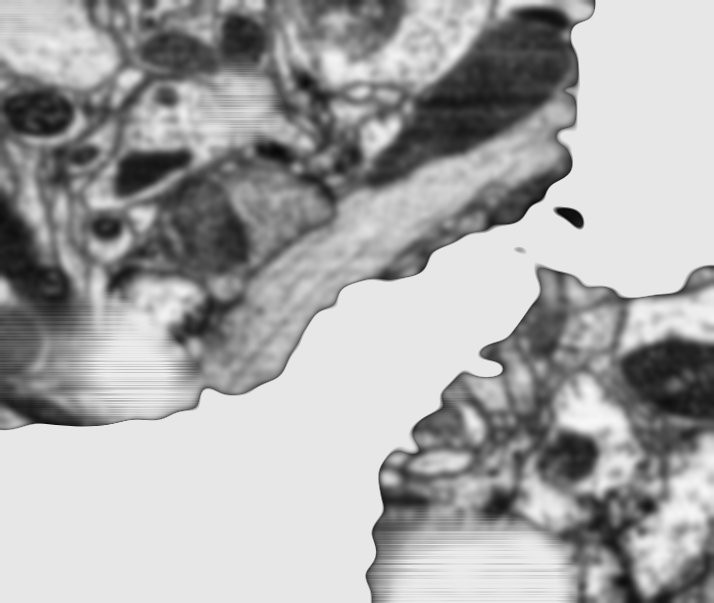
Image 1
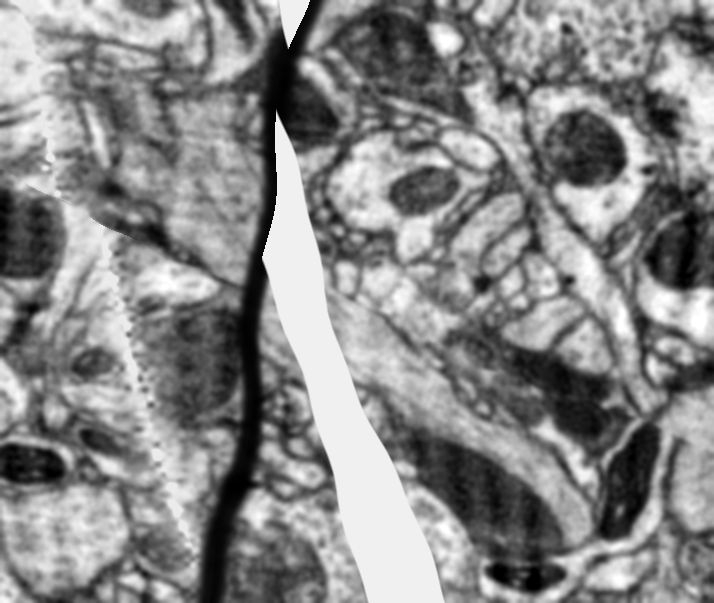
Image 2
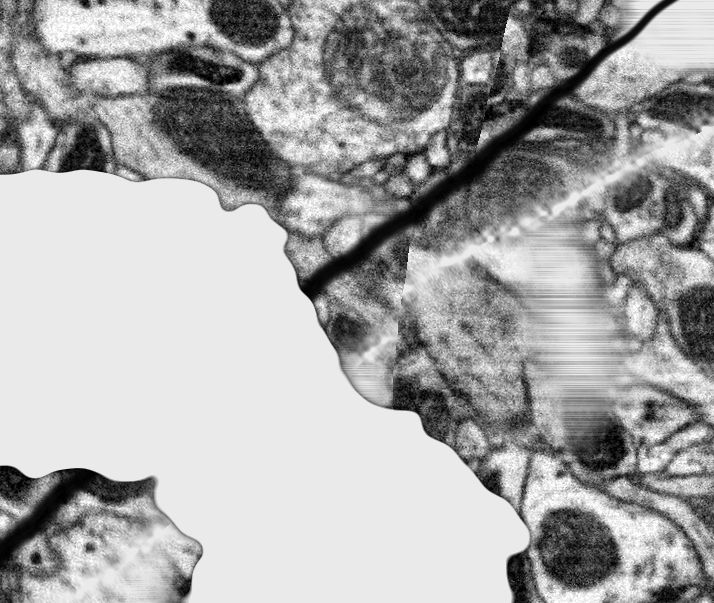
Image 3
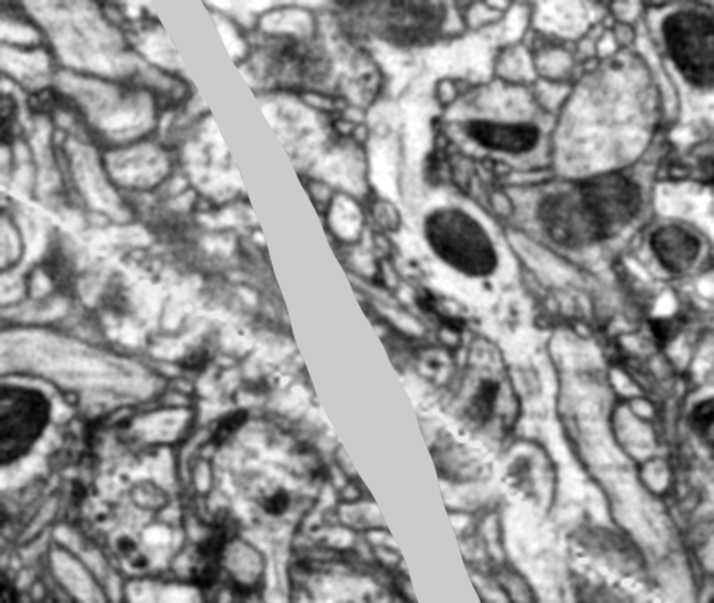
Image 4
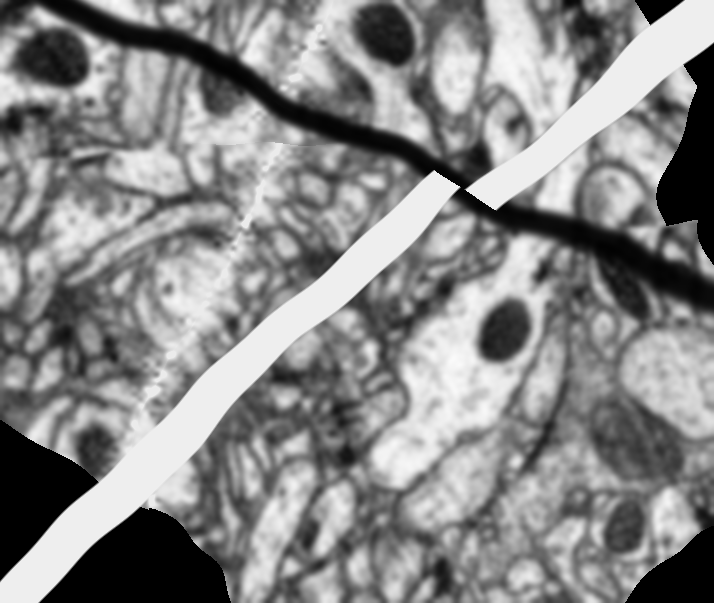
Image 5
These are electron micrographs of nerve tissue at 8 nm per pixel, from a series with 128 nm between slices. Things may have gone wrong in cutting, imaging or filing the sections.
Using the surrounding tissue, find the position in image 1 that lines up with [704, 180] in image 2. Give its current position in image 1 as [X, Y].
[684, 444]

